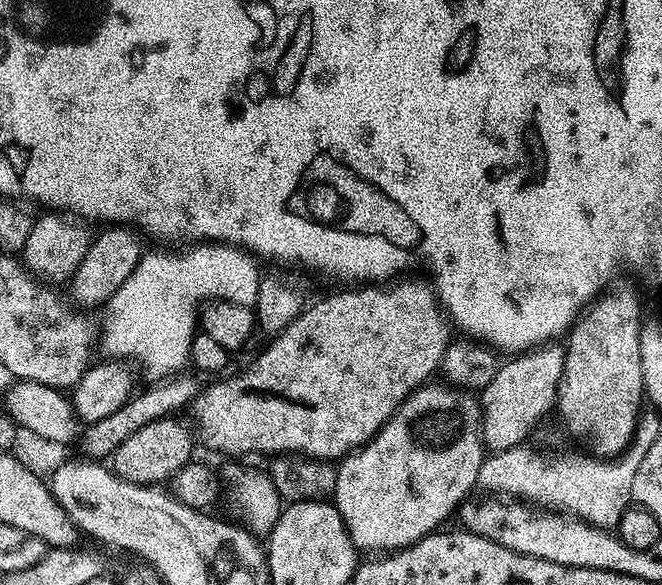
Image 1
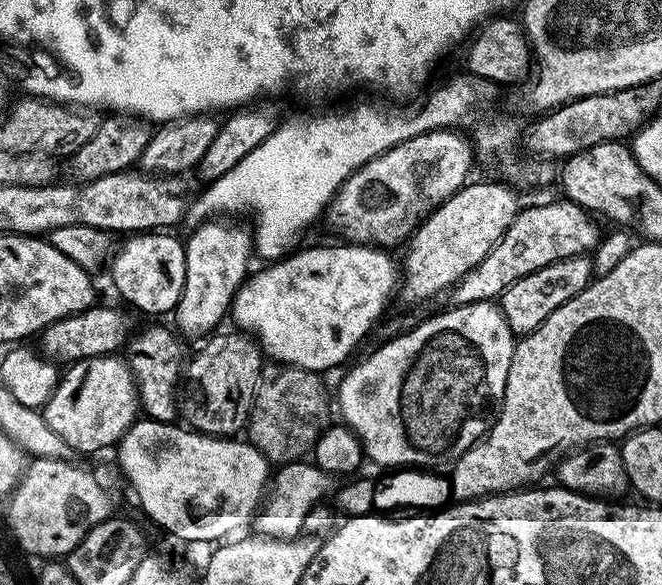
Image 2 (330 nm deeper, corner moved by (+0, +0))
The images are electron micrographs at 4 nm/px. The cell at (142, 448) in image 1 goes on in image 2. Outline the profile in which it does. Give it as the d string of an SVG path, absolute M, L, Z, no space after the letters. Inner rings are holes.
M239 330L232 332L217 331L203 341L196 357L185 363L182 373L182 387L178 392L178 416L194 432L205 432L208 436L236 438L245 431L248 415L254 402L256 387L260 381L260 372L264 369L266 357L259 344L248 333Z

